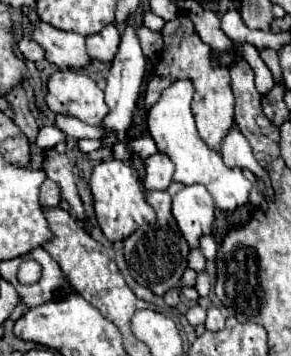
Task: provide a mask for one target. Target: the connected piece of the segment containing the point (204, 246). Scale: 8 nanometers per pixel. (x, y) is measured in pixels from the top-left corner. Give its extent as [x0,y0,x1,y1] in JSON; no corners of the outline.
[201,235,217,259]

